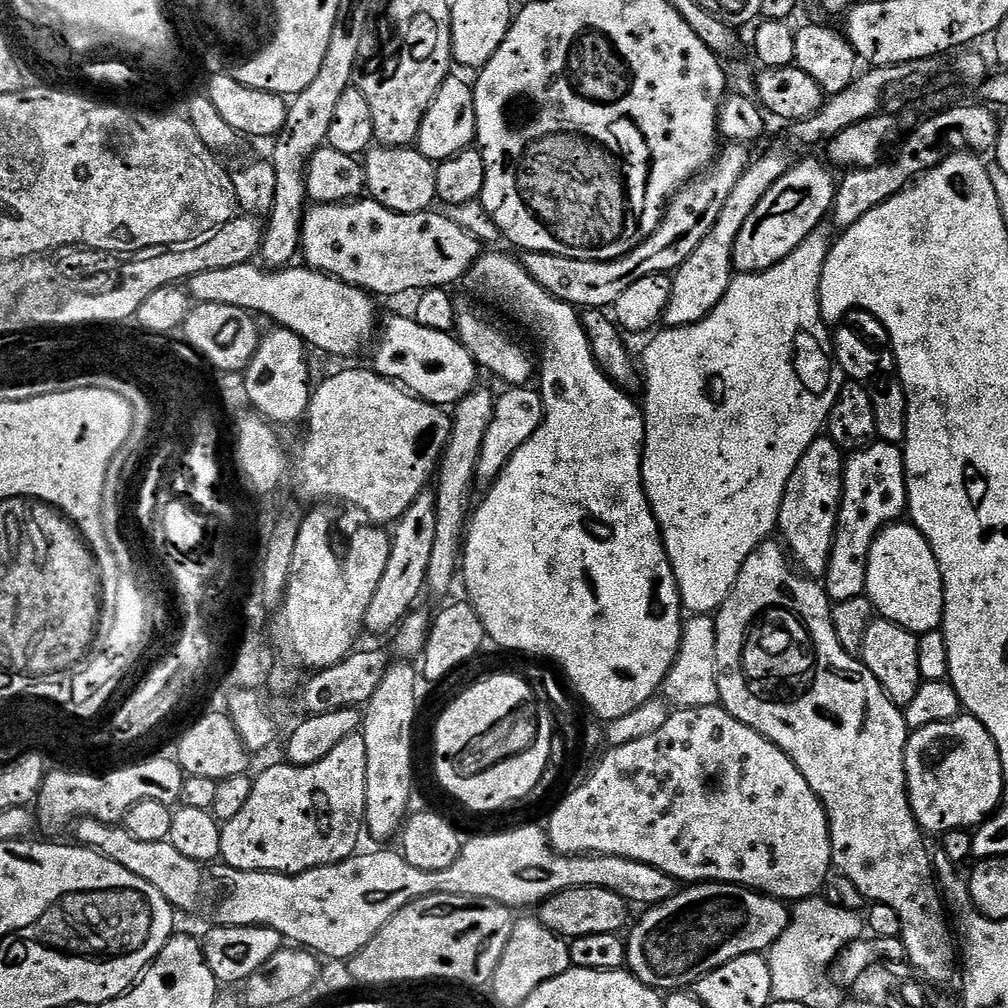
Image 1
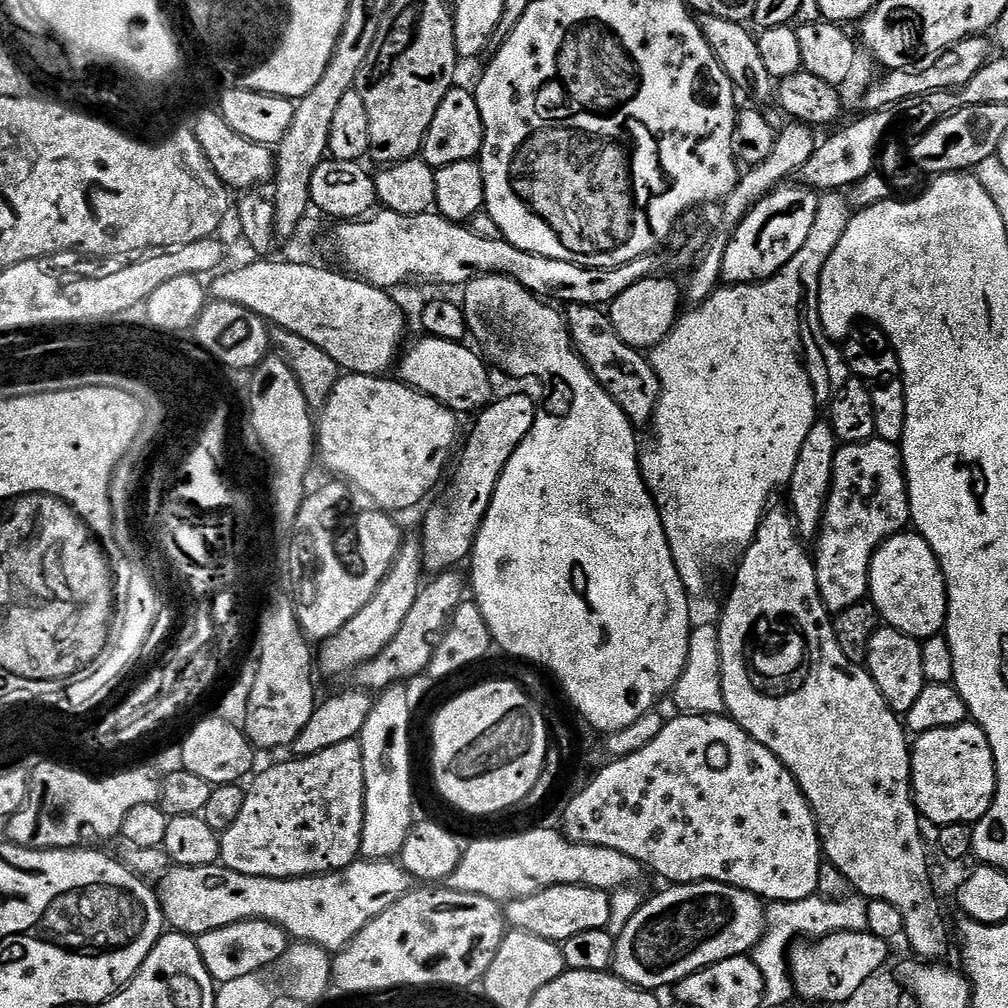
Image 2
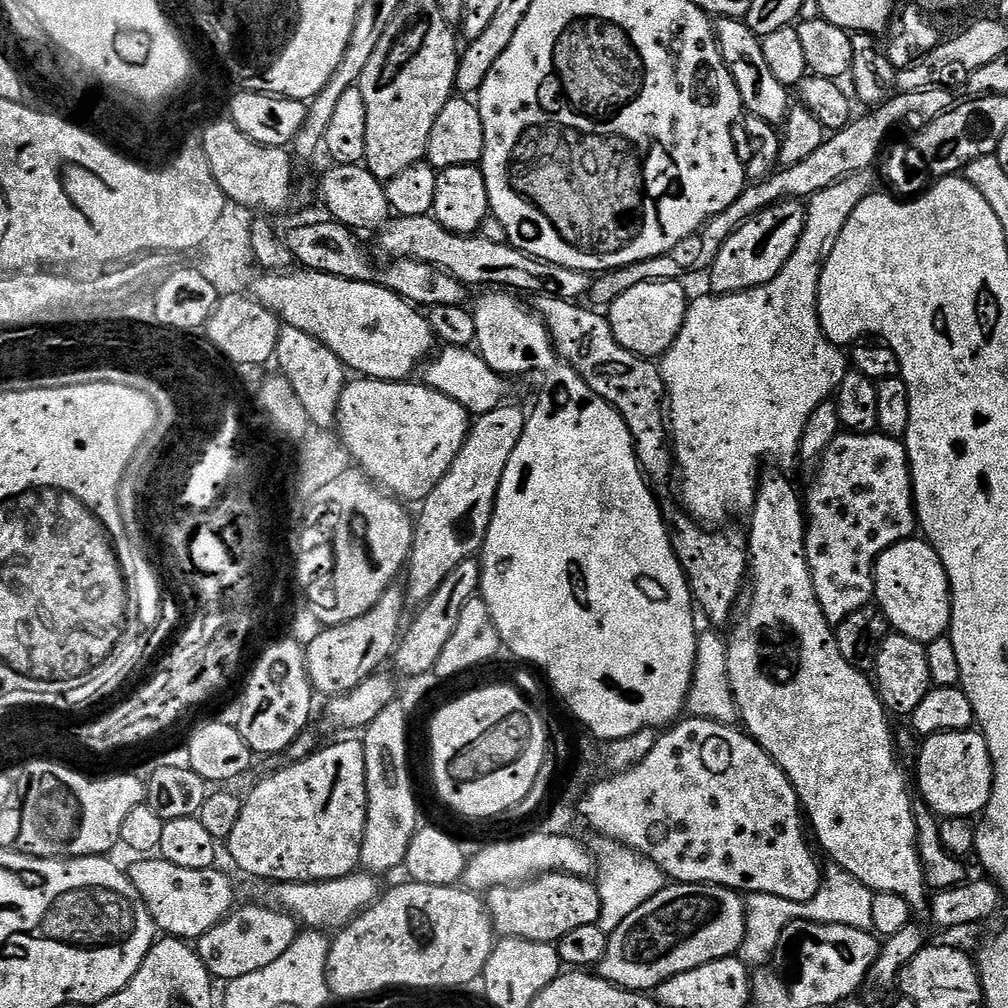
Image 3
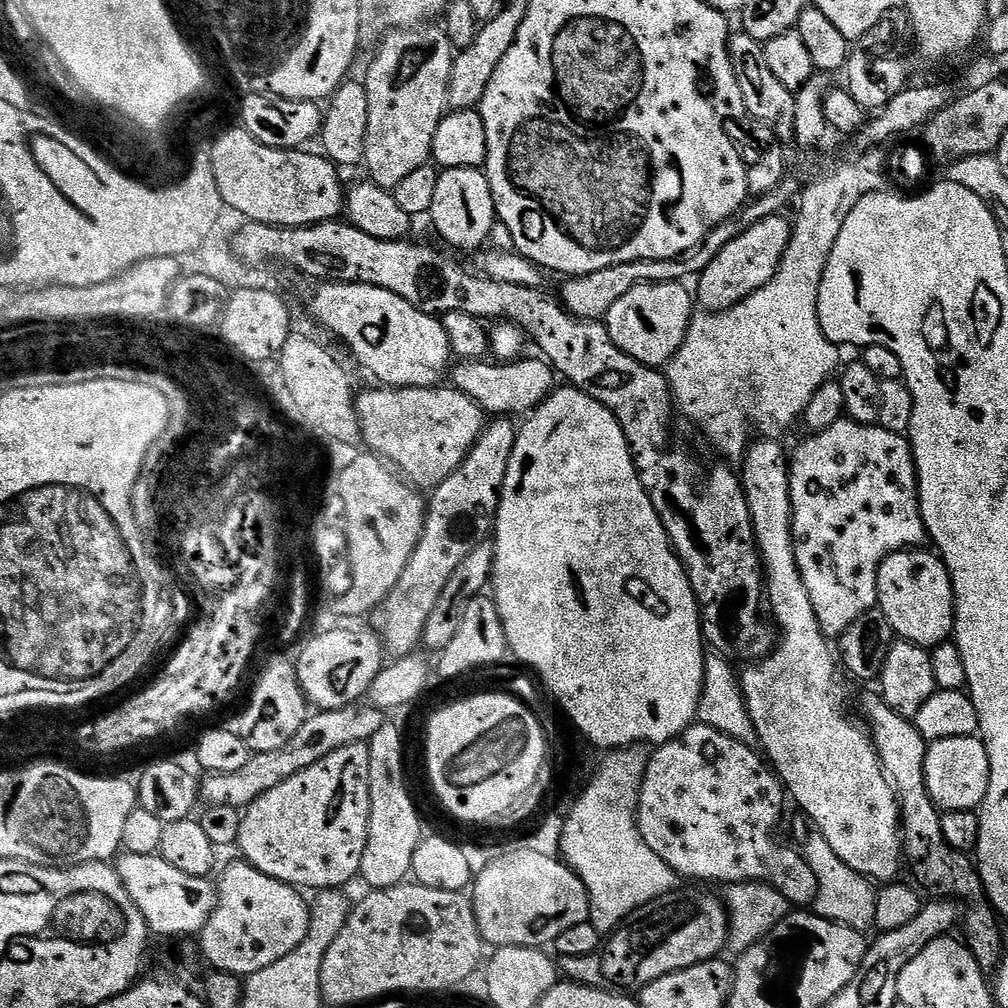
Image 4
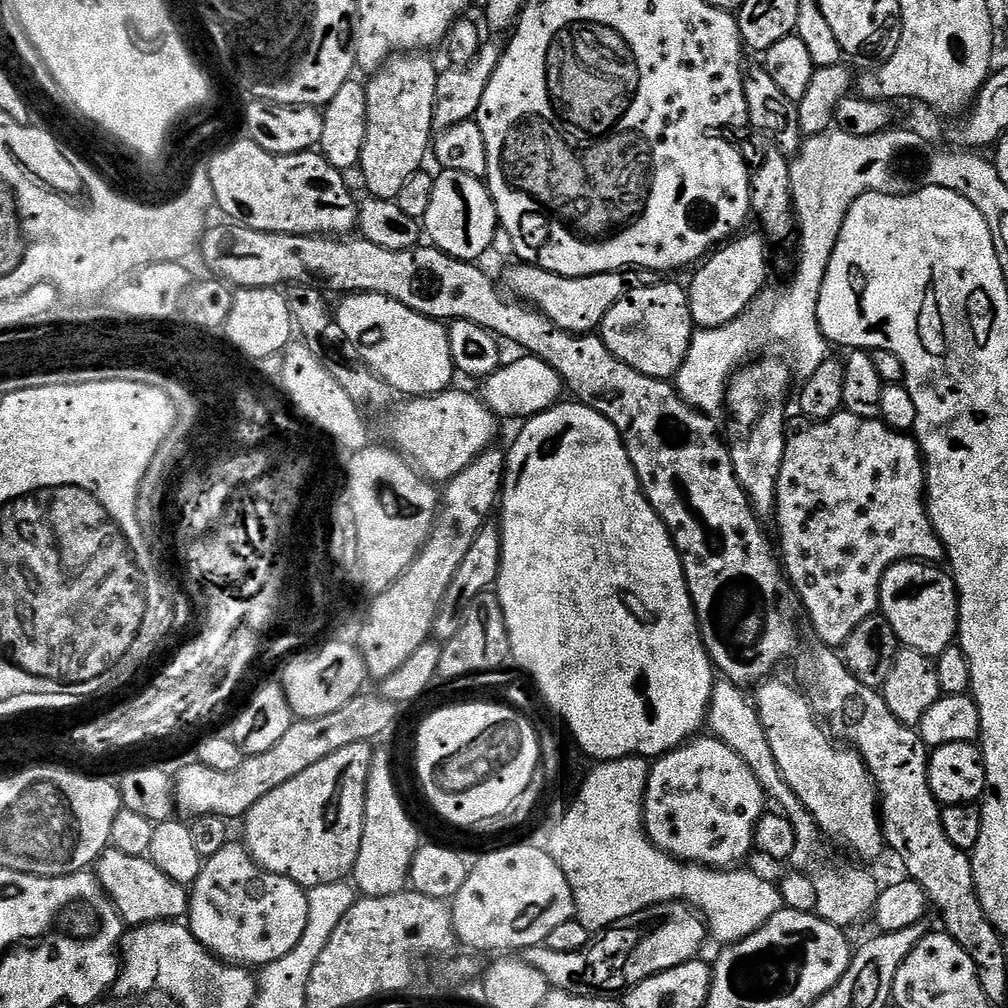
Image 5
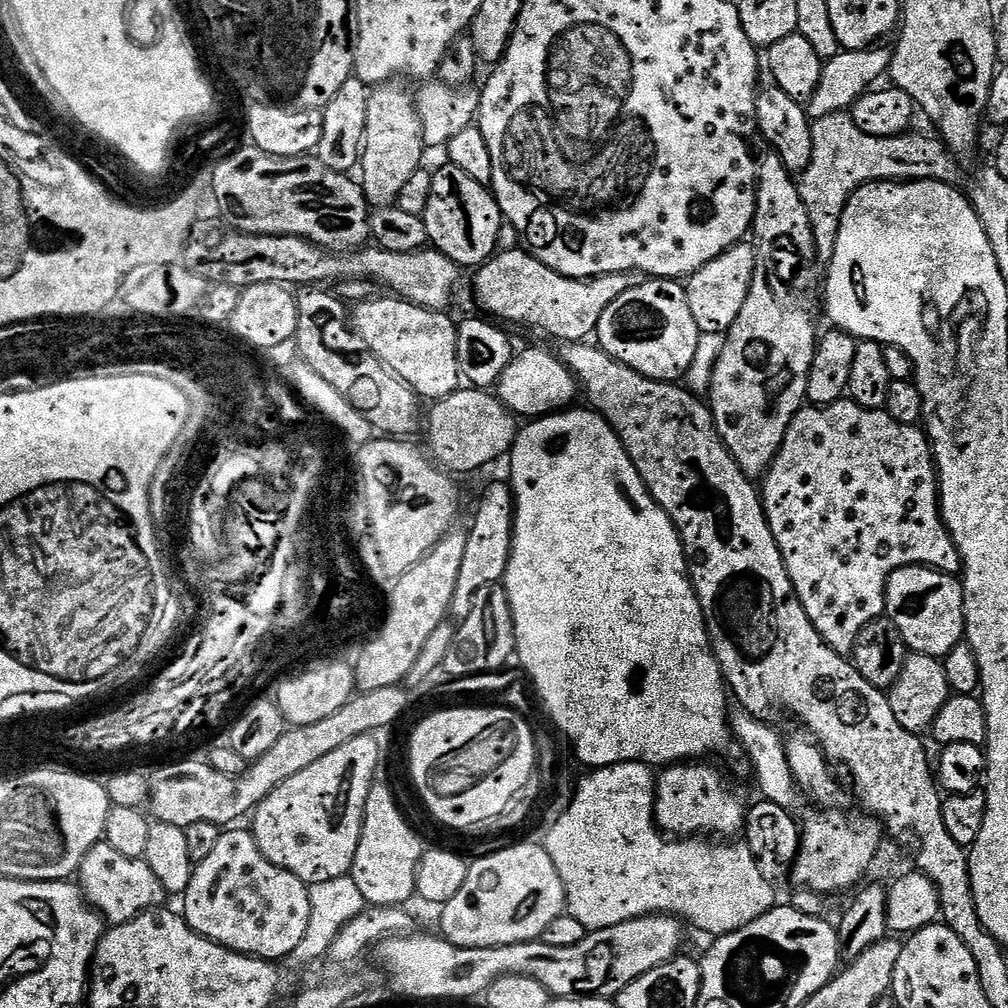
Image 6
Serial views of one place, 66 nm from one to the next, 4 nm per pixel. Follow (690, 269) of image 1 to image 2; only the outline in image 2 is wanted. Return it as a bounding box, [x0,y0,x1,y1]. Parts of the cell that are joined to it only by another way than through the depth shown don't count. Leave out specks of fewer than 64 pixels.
[686,122,818,305]

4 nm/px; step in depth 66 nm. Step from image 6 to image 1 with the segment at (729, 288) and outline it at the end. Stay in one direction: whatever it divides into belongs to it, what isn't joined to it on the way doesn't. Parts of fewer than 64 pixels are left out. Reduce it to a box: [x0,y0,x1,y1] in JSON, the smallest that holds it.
[732,160,838,273]

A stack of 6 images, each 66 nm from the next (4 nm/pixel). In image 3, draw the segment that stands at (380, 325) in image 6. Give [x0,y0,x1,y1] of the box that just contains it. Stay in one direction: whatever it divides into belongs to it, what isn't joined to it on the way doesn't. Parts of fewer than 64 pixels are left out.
[250,270,434,381]

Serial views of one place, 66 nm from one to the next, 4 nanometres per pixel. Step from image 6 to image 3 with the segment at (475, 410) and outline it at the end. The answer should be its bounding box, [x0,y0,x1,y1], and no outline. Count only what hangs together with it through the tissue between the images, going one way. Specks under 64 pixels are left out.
[335,378,470,502]

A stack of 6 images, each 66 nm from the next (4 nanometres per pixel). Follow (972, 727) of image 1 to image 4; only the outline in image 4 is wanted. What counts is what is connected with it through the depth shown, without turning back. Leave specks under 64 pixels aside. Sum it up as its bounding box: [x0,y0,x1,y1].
[926,735,990,812]

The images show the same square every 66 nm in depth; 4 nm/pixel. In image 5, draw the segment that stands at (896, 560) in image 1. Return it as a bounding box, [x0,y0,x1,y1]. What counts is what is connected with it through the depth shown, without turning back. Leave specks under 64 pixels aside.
[879,560,960,658]

